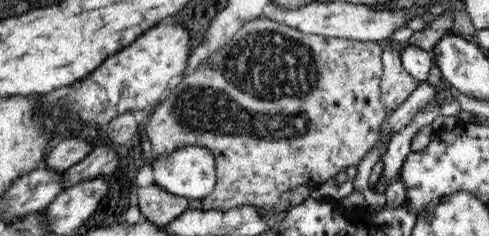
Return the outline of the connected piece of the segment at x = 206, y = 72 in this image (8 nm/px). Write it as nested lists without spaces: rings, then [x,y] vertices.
[[[264,16],[255,18],[254,21],[248,20],[246,25],[242,25],[238,29],[238,33],[222,49],[218,49],[205,64],[196,68],[192,74],[185,75],[180,84],[175,89],[168,90],[164,98],[155,106],[152,117],[146,122],[145,131],[152,144],[152,159],[159,155],[175,152],[185,145],[204,146],[215,157],[217,179],[212,193],[202,199],[201,209],[227,210],[244,204],[244,206],[264,208],[264,211],[270,213],[270,207],[276,205],[280,195],[290,187],[286,183],[288,173],[290,173],[290,177],[308,175],[312,181],[318,181],[318,183],[330,181],[330,178],[334,177],[342,167],[351,168],[352,165],[360,165],[364,155],[378,143],[382,125],[388,117],[388,111],[384,108],[379,88],[383,74],[382,53],[383,44],[381,43],[303,33]]]

